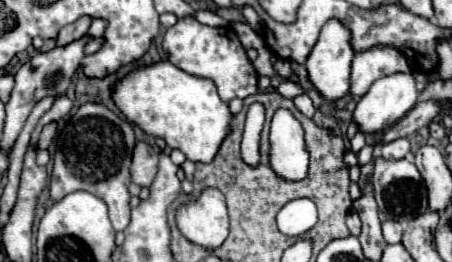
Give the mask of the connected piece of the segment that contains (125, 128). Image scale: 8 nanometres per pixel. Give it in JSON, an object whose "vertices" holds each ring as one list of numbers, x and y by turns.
{"vertices":[[83,104,79,110,69,118,65,128,57,136,57,152,55,152,55,164,53,164,53,174,51,174,51,198,57,202,63,196,77,192,77,190,87,190,101,200,107,202,109,206,109,218,115,230,125,230,129,220,131,220,131,206,129,206,129,190,127,186,131,184,131,152,135,148,135,134,133,128,127,120,121,120,117,114,113,114,109,108,101,104]]}

